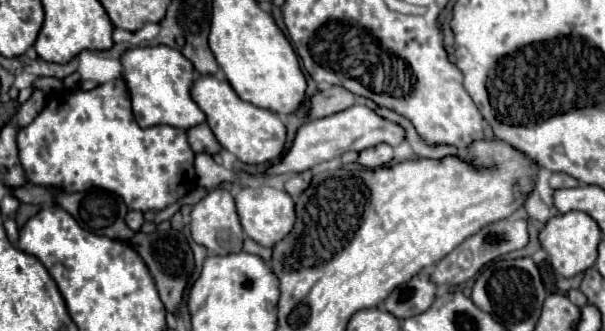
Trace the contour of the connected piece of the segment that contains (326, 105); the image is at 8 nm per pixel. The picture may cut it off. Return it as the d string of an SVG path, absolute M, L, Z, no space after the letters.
M331 86L327 90L319 90L311 96L311 108L309 108L309 118L325 118L335 112L341 112L349 106L353 106L357 100L351 92L339 86Z

